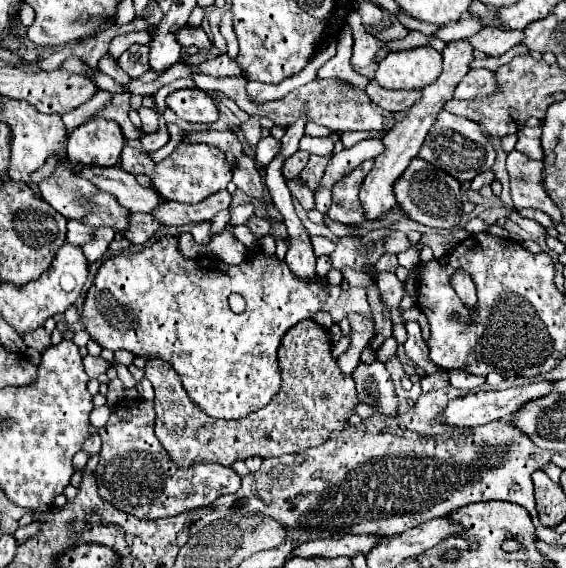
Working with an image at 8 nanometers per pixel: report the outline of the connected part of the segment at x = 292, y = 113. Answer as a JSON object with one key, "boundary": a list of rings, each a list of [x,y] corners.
{"boundary":[[[196,74],[196,76],[192,76],[192,80],[196,82],[198,88],[202,88],[206,92],[212,92],[212,90],[224,92],[228,98],[232,98],[250,116],[270,118],[276,126],[282,126],[282,128],[288,128],[292,122],[296,122],[302,116],[306,116],[308,122],[322,124],[322,126],[336,130],[336,132],[378,130],[378,128],[388,124],[386,112],[380,110],[378,106],[374,106],[364,90],[356,90],[356,88],[354,90],[338,90],[338,80],[312,80],[310,84],[290,92],[288,96],[284,96],[280,100],[264,102],[264,104],[256,104],[254,100],[250,100],[250,96],[246,92],[248,82],[242,76],[240,78],[212,78],[212,76],[204,76],[204,74]]]}

